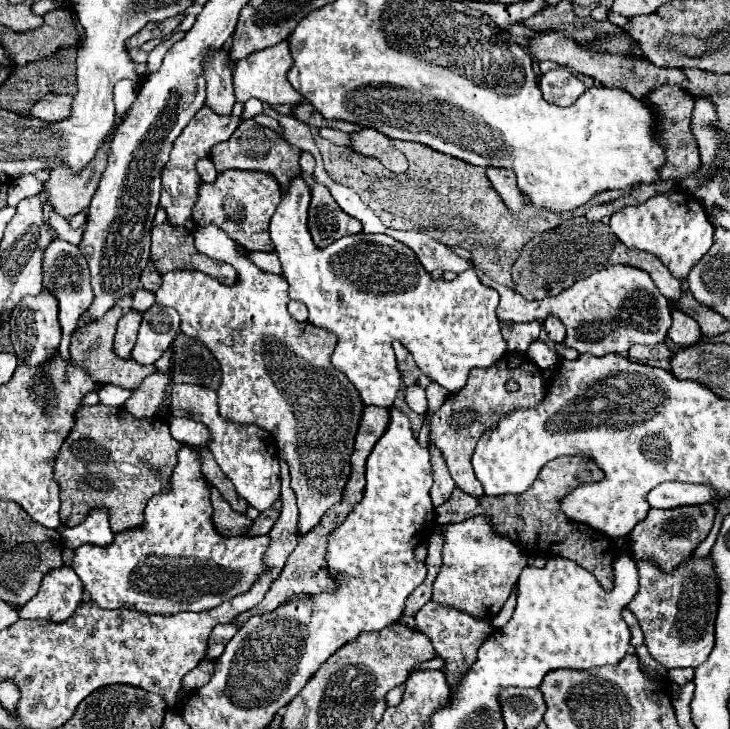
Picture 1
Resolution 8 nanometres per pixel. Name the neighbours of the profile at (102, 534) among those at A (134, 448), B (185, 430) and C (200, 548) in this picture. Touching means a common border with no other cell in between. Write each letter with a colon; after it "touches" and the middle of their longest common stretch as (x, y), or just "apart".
A: touches (86, 514)
B: apart
C: touches (95, 544)

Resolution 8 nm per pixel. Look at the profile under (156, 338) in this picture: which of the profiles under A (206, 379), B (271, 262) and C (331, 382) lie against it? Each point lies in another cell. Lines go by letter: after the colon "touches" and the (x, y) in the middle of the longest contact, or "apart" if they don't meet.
A: touches (174, 338)
B: apart
C: touches (175, 310)

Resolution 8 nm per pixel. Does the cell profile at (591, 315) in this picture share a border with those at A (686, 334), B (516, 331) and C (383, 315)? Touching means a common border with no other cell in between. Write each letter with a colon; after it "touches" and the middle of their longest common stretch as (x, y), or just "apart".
A: touches (671, 322)
B: touches (522, 322)
C: touches (495, 290)

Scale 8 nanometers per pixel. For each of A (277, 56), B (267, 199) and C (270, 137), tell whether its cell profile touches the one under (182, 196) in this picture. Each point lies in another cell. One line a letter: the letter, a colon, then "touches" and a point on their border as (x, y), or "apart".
A: touches (255, 98)
B: touches (193, 204)
C: touches (231, 134)

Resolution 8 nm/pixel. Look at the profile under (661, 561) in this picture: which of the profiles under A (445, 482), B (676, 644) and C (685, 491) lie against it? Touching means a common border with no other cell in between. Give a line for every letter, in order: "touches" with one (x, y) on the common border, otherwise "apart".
A: apart
B: touches (662, 570)
C: touches (679, 506)

